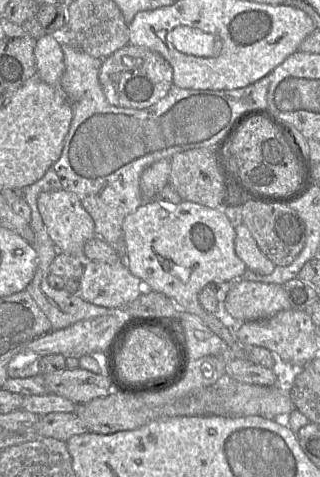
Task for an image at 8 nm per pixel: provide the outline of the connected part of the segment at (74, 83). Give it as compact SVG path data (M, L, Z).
M62 44L65 70L60 86L73 102L73 116L60 158L53 164L63 189L74 193L83 208L94 221L96 237L109 245L122 239L124 219L143 203L140 192L140 177L151 164L170 159L177 153L198 148L213 148L222 141L235 123L251 111L268 111L267 95L273 73L238 89L193 90L172 86L166 96L144 109L115 107L105 98L99 83L99 71L103 59L94 58L74 44Z

